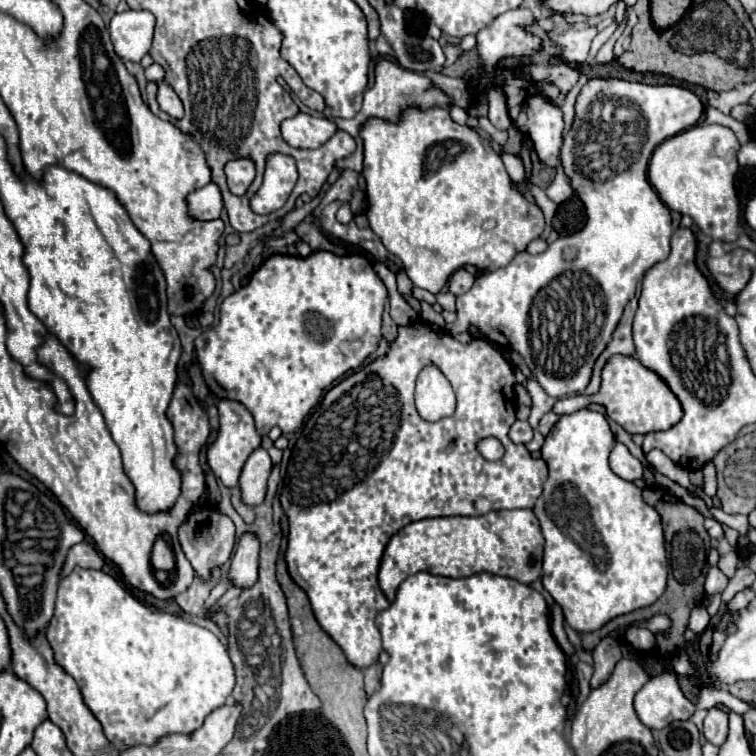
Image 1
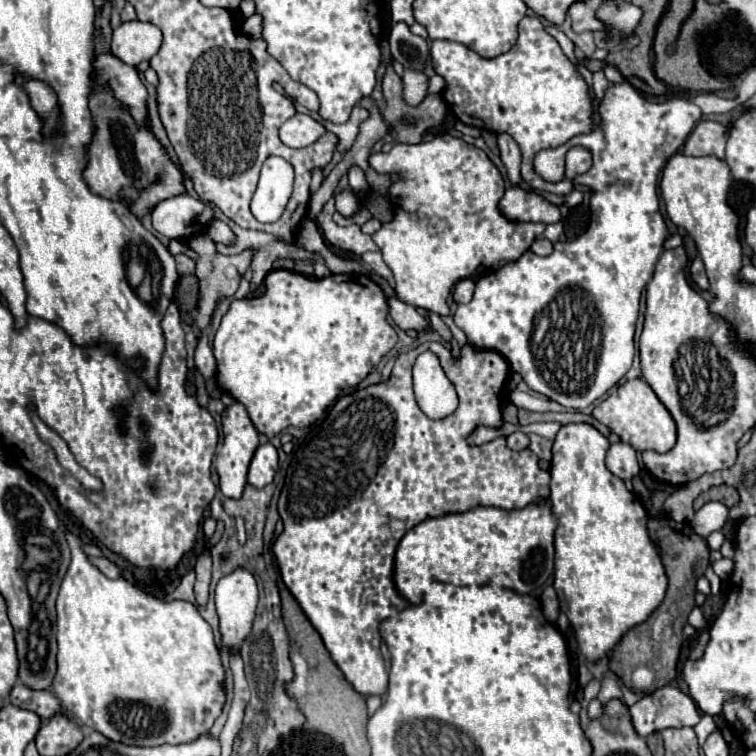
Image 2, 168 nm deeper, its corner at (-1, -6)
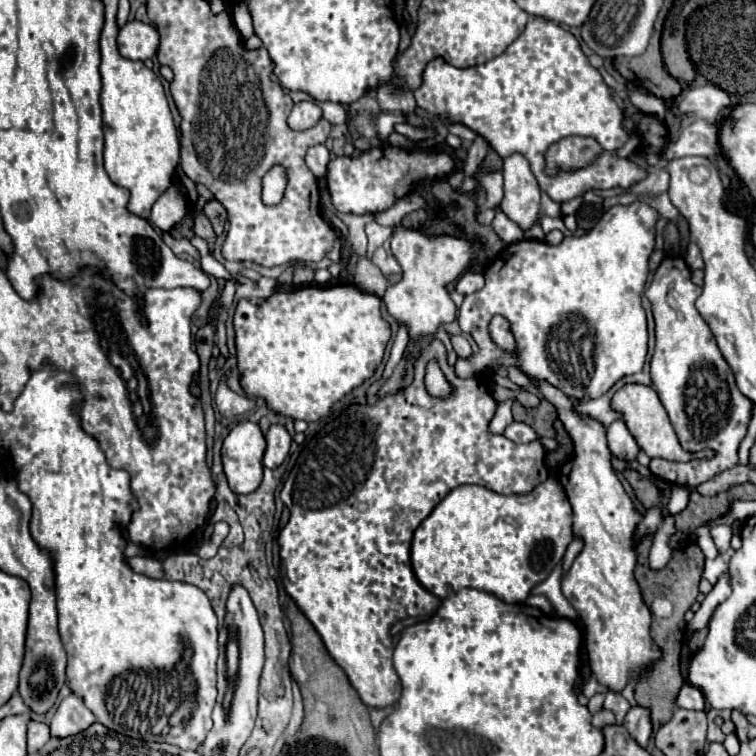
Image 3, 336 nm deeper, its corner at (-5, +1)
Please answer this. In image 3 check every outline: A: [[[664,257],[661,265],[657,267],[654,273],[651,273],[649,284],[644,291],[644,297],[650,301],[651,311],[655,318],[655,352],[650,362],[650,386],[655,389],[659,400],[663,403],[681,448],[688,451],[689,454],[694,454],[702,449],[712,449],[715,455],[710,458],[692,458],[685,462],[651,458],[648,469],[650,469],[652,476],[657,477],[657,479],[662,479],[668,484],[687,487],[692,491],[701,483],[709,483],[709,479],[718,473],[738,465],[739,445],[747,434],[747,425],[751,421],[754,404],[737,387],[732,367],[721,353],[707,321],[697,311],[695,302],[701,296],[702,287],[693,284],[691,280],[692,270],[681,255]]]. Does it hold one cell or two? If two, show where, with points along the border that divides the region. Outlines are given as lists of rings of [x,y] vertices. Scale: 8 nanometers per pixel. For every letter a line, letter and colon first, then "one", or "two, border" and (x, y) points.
A: one

